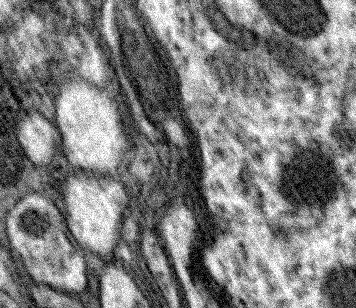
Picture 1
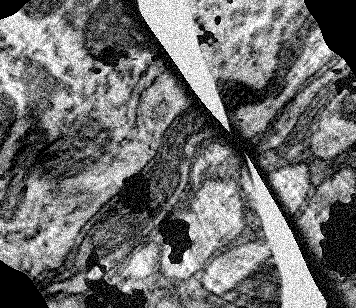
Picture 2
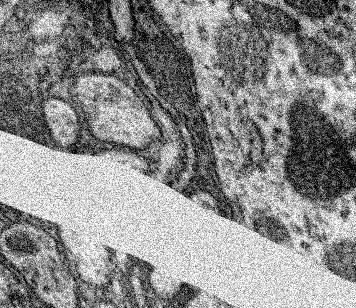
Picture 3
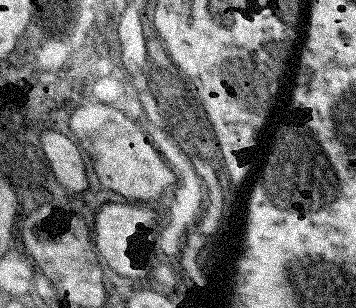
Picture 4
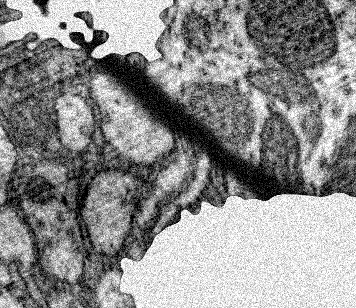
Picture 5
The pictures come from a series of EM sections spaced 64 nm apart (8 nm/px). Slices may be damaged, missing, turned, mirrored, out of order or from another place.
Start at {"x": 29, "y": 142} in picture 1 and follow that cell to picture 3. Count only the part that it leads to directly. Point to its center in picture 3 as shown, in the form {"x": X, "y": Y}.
{"x": 61, "y": 117}

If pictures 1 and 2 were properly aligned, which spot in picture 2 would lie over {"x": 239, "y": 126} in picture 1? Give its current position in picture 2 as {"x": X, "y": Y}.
{"x": 127, "y": 107}

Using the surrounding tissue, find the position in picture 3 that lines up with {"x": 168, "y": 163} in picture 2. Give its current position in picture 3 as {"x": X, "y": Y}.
{"x": 182, "y": 100}

